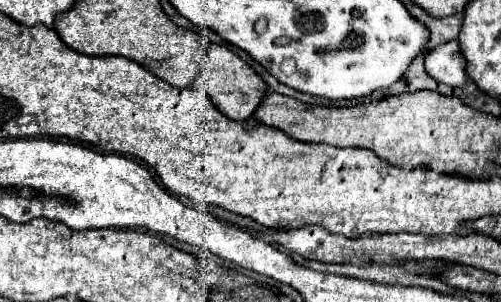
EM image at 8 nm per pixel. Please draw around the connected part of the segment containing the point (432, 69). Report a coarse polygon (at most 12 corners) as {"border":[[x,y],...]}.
{"border":[[458,41],[428,51],[428,75],[450,87],[468,85]]}

